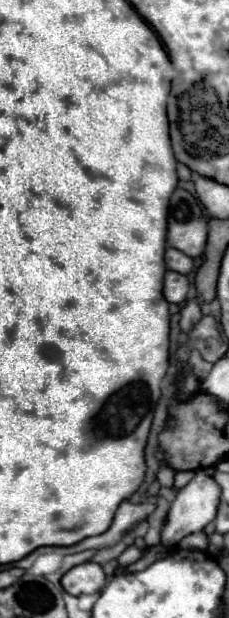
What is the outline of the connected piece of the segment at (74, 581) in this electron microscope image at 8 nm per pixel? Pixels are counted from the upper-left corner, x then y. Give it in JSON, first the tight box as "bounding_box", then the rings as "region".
{"bounding_box":[61,562,105,596],"region":[[[85,562],[85,564],[71,568],[61,578],[61,584],[73,596],[95,594],[105,586],[105,572],[97,562]]]}

